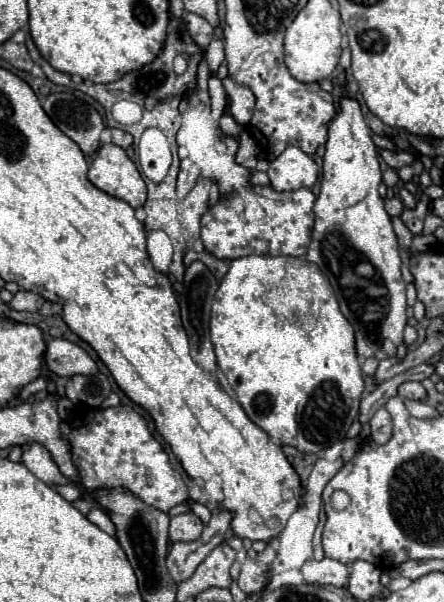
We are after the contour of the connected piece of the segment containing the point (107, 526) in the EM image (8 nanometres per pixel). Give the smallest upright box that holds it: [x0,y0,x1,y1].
[87,508,115,536]

